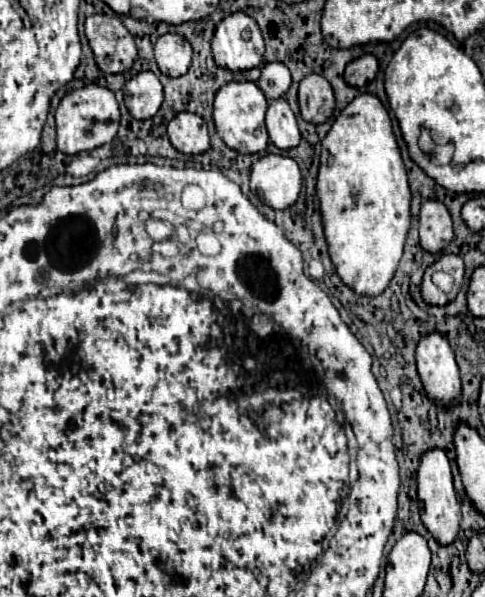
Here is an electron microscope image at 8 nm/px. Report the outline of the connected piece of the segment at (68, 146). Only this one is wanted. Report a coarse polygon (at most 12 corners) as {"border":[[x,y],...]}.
{"border":[[110,89],[70,91],[56,111],[58,149],[92,151],[116,137]]}

